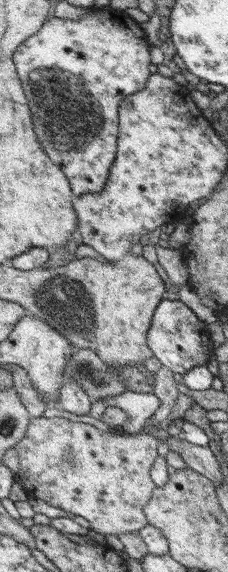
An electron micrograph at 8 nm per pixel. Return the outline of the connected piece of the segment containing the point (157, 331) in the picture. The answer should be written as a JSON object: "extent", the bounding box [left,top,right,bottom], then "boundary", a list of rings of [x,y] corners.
{"extent":[146,300,210,375],"boundary":[[[161,300],[154,309],[150,328],[146,331],[146,346],[162,367],[173,374],[184,375],[196,366],[202,366],[210,354],[210,342],[204,322],[179,300]]]}

